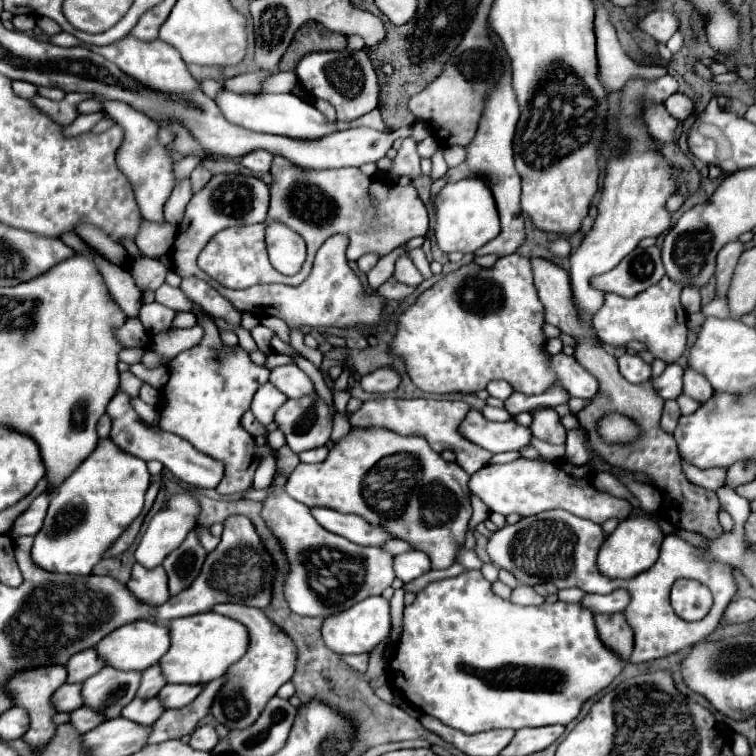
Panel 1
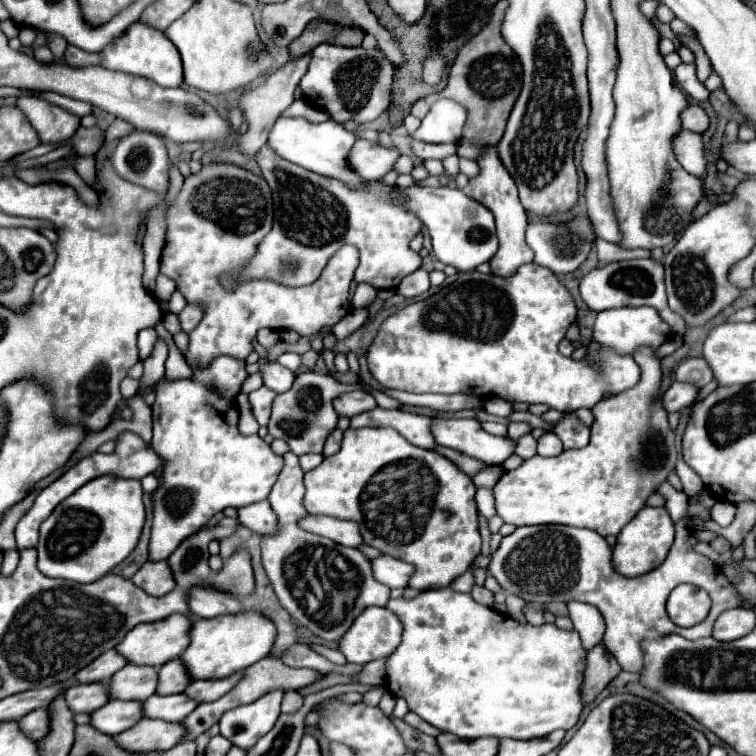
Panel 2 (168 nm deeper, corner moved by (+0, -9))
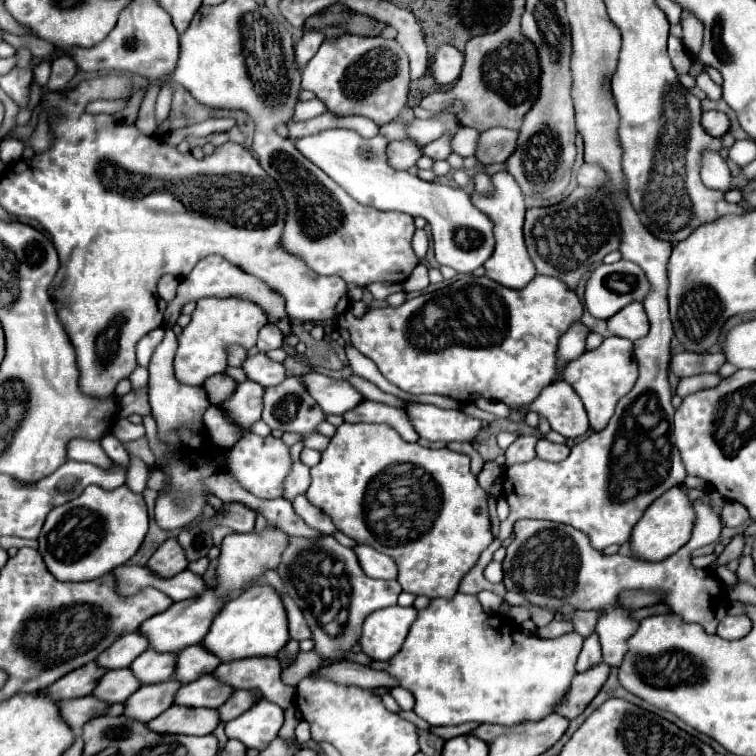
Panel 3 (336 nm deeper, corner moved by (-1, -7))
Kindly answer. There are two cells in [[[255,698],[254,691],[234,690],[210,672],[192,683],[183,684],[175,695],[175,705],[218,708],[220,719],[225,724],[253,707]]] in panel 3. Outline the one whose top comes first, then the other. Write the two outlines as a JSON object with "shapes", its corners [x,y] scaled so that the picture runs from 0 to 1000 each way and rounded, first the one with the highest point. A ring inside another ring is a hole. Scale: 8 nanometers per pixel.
{"shapes":[[[[278,889],[254,903],[242,905],[231,919],[231,933],[288,937],[310,917],[311,913],[304,906],[284,896],[283,889]]],[[[321,911],[311,913],[307,922],[303,922],[296,933],[288,935],[292,954],[298,958],[307,951],[312,951],[319,943],[324,943],[327,938],[336,934],[337,923],[336,914]]]]}

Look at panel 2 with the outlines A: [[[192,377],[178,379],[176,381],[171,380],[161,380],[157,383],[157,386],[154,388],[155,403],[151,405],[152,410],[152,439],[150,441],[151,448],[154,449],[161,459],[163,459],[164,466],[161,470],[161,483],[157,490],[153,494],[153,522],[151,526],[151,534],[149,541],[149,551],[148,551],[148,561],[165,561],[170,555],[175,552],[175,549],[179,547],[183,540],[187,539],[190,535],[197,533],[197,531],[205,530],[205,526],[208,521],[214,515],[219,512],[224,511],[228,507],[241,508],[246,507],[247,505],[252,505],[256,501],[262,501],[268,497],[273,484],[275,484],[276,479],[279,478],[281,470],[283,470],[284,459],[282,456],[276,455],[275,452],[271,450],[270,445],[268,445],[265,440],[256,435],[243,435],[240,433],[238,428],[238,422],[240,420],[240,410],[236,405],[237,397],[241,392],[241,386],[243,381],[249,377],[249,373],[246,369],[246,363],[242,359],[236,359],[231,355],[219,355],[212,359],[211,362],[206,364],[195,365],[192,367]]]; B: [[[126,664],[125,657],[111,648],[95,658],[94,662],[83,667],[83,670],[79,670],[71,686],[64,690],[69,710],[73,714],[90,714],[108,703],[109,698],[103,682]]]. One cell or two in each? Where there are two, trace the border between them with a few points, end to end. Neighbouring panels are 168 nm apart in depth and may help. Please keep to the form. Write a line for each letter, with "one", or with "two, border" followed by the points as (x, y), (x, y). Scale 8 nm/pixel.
A: one
B: two, border (102, 682), (87, 682), (73, 683)

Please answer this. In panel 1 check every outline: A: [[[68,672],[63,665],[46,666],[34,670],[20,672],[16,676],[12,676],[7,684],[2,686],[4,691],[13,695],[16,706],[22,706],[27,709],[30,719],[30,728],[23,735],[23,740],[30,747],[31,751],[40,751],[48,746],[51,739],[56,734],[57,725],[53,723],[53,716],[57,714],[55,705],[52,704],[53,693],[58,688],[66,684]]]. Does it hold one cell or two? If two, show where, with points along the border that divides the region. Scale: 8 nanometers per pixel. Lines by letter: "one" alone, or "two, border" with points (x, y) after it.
A: one

